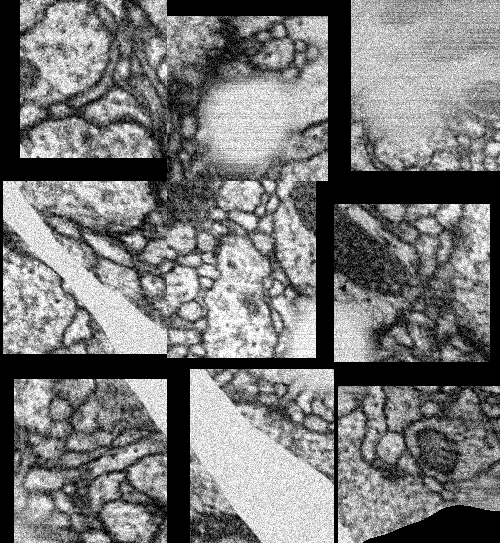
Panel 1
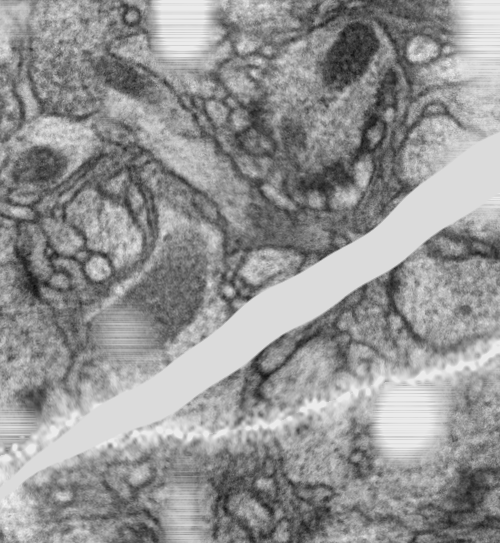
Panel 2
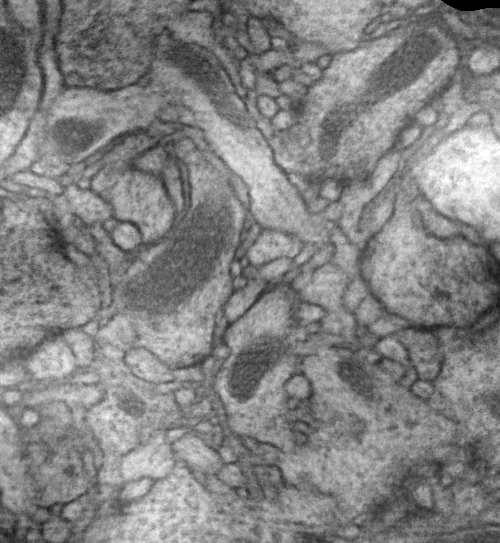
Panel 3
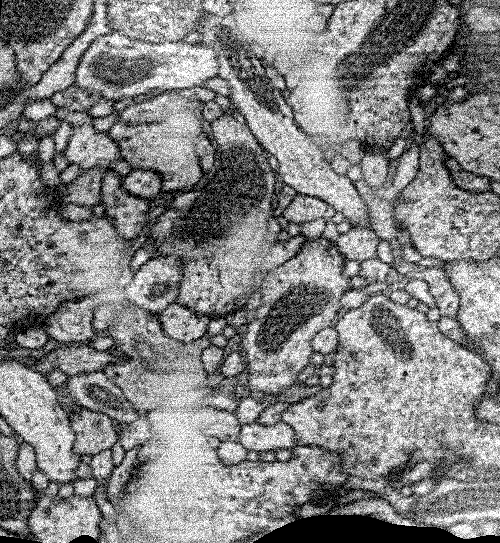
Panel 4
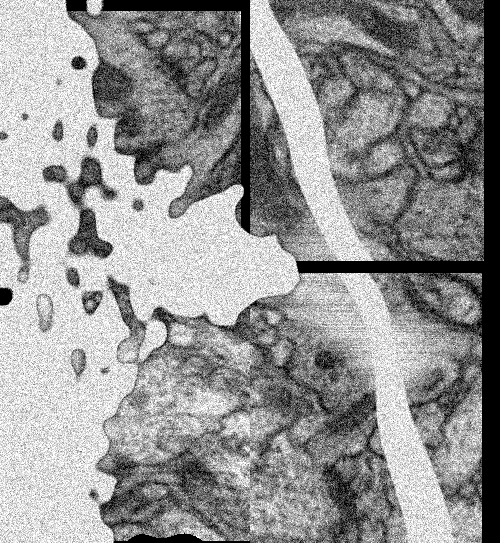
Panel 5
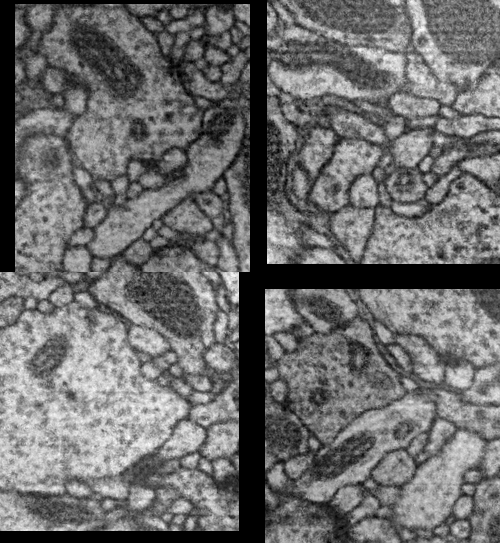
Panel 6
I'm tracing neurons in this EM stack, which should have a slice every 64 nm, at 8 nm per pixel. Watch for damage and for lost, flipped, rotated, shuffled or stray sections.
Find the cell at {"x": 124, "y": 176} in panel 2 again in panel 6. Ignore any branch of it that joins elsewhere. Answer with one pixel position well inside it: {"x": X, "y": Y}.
{"x": 319, "y": 141}

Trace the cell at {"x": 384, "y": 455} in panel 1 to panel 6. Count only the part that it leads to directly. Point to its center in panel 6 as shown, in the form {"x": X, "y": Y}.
{"x": 295, "y": 466}

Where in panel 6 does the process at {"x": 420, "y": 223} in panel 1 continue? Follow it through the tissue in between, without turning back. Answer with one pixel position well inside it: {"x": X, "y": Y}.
{"x": 403, "y": 186}

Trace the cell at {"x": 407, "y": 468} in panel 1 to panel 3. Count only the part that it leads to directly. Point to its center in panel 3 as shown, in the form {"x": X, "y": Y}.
{"x": 128, "y": 400}

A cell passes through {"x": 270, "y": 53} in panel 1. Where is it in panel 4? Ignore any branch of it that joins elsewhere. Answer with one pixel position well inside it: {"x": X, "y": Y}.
{"x": 282, "y": 63}

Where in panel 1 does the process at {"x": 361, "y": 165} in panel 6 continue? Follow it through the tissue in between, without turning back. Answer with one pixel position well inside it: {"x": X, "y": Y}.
{"x": 410, "y": 143}

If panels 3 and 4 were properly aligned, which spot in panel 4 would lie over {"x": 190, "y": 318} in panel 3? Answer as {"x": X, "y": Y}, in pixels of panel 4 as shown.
{"x": 226, "y": 260}

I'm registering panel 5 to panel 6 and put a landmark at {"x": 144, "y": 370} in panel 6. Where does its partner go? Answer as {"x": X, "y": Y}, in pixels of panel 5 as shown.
{"x": 189, "y": 364}

